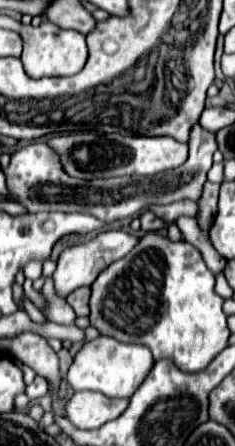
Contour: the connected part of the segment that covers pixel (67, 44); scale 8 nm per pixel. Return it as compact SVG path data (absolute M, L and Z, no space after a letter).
M43 20L39 28L33 26L23 26L19 24L19 34L25 36L25 48L21 54L21 62L27 74L31 78L45 78L45 76L73 76L79 70L83 70L87 62L87 44L85 36L75 30L61 30L59 26Z

